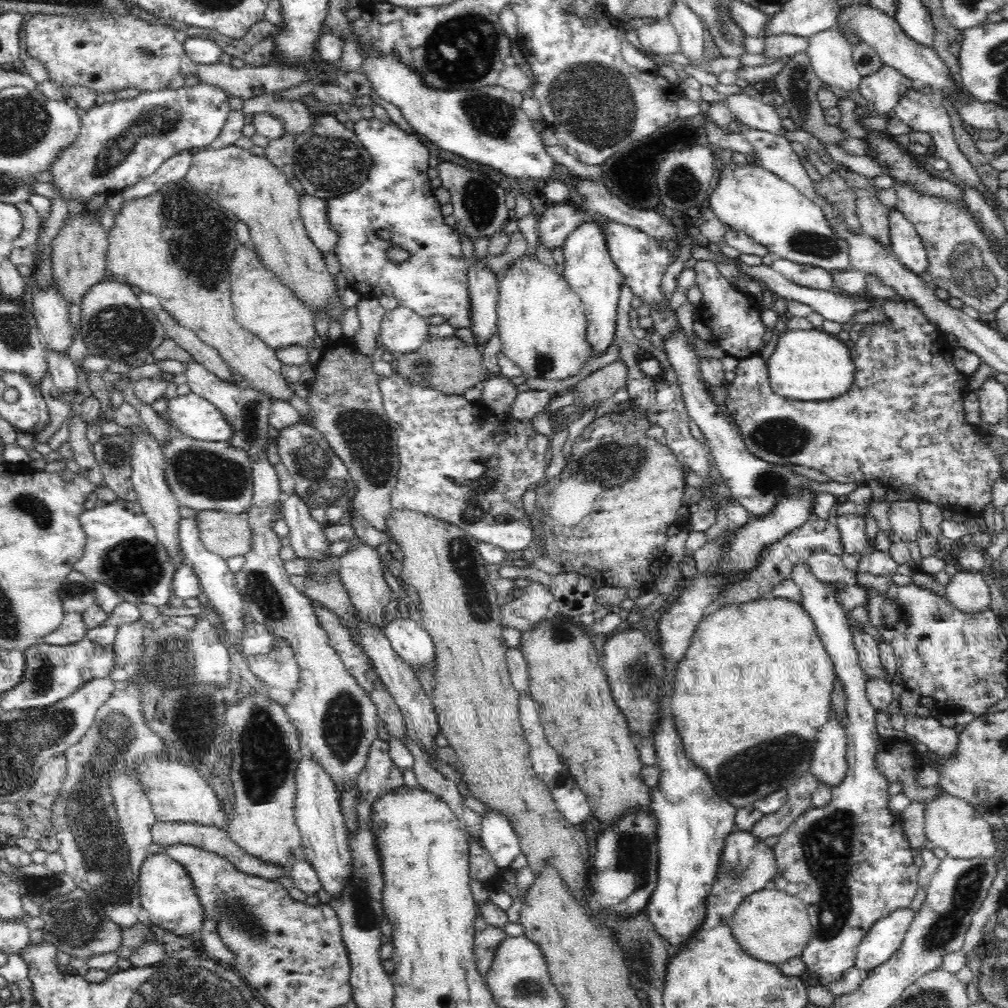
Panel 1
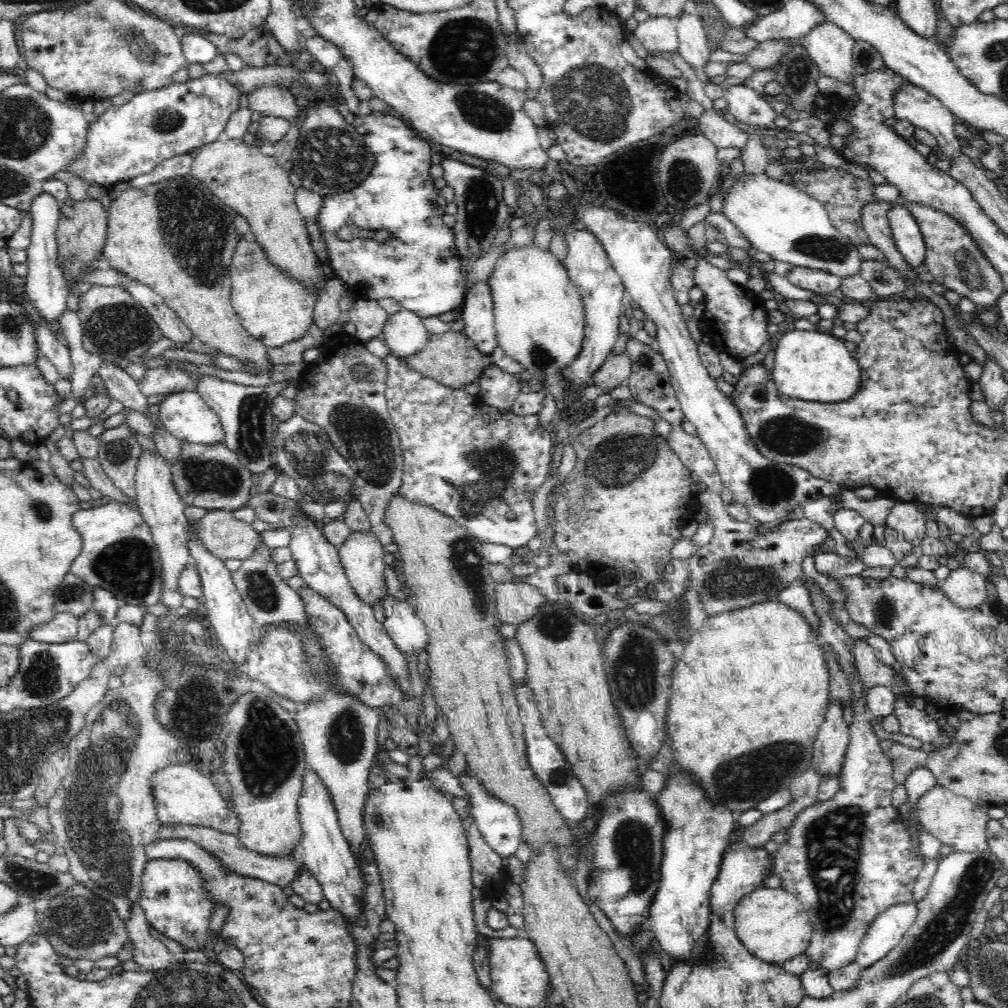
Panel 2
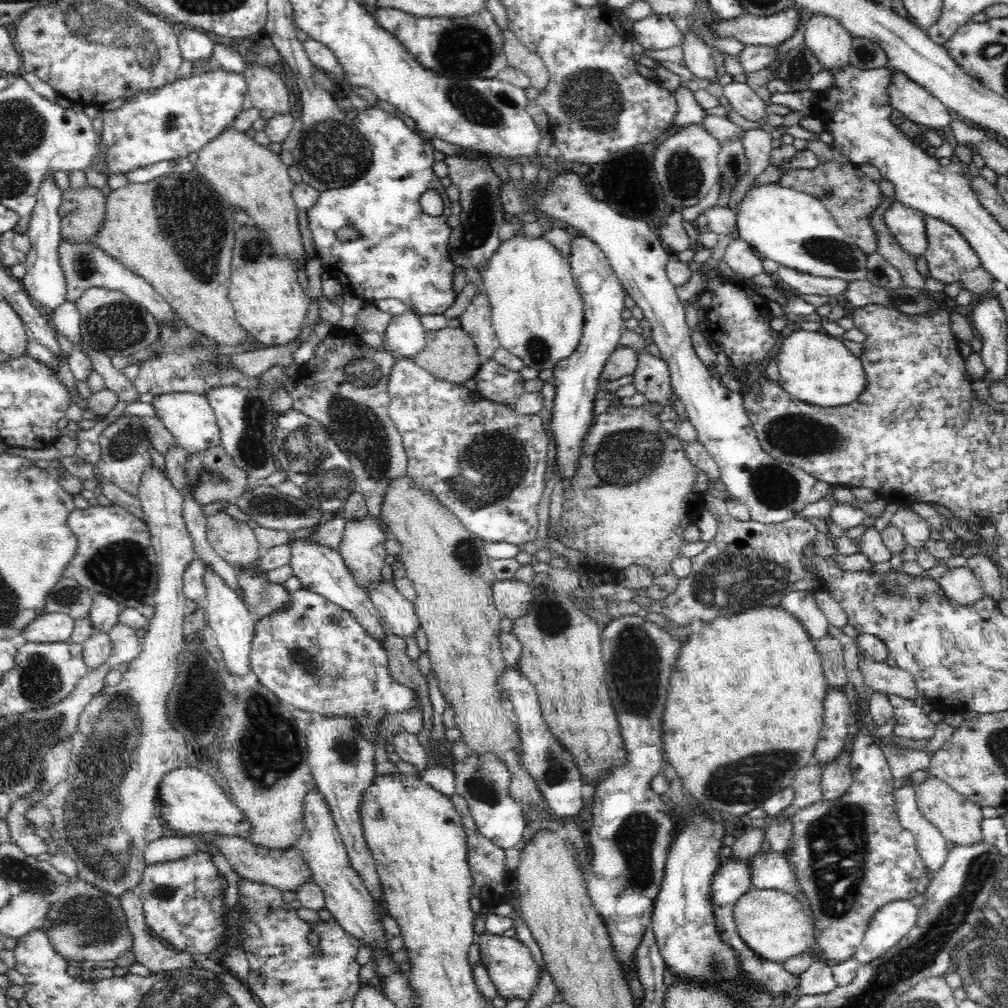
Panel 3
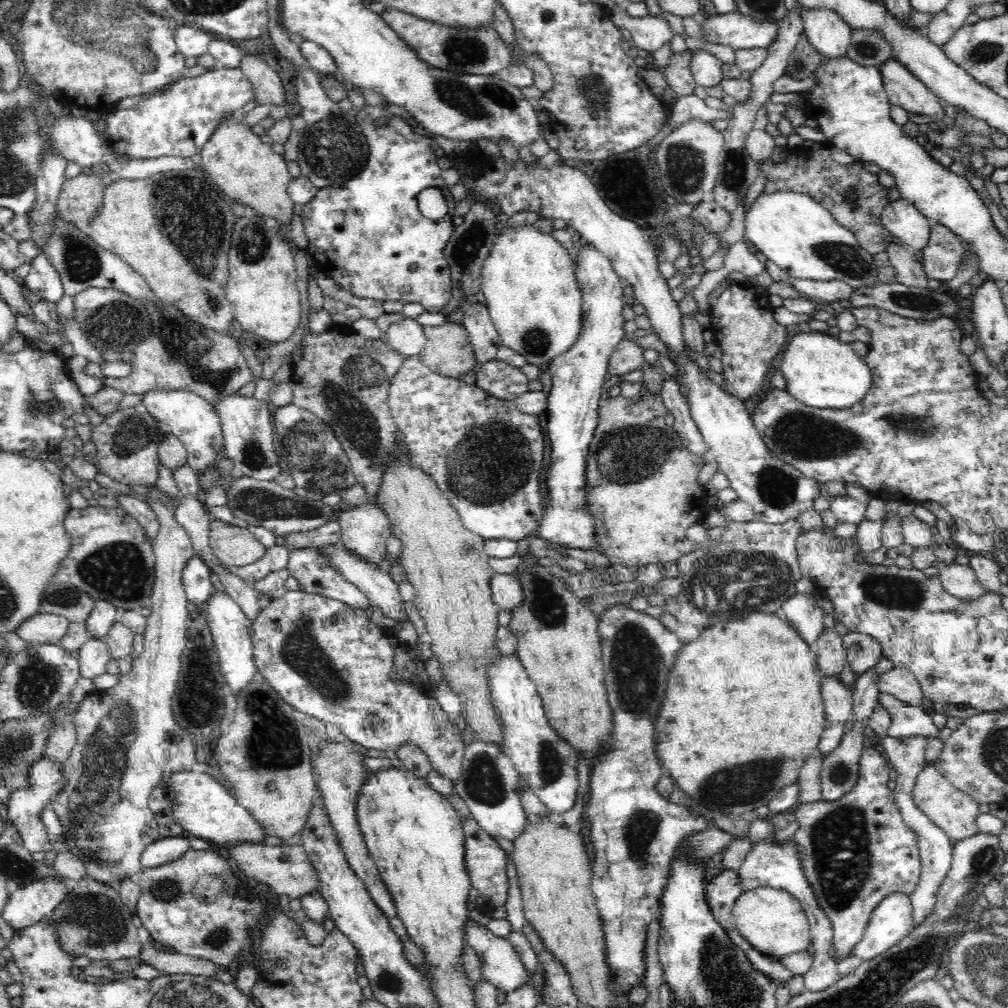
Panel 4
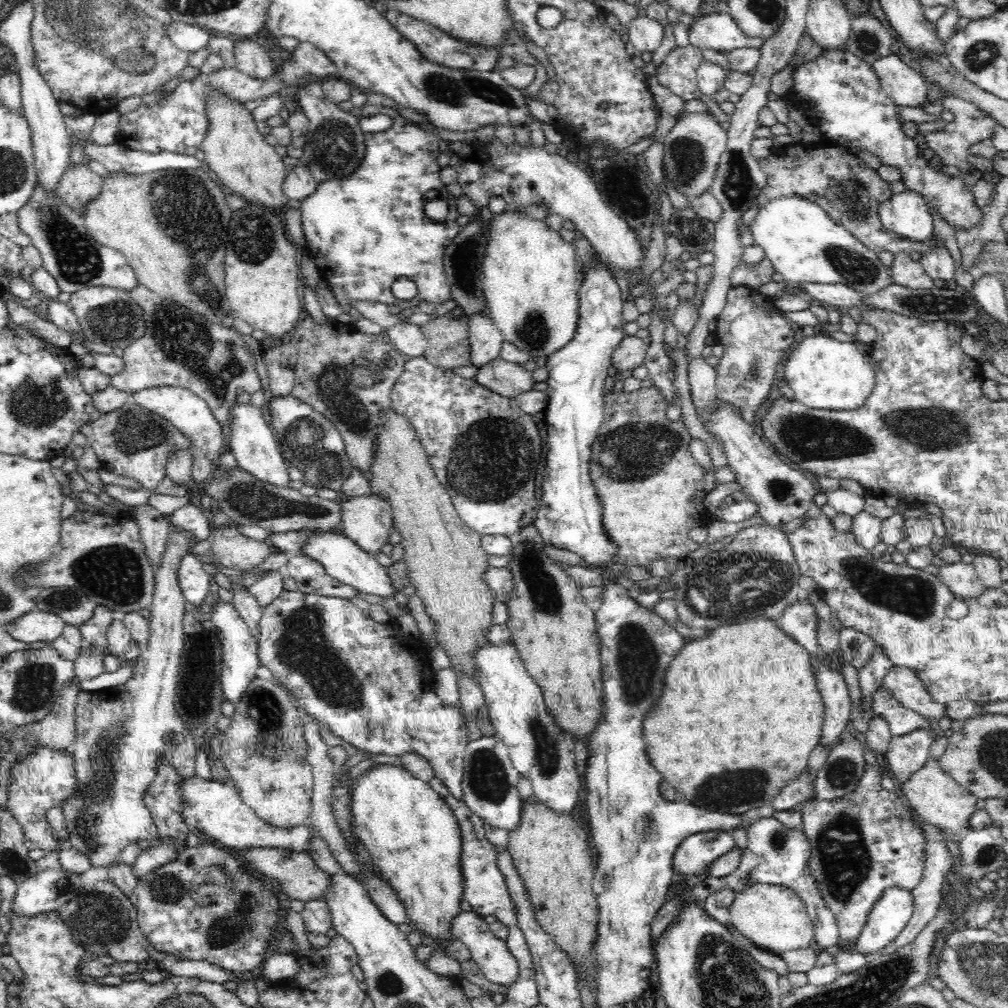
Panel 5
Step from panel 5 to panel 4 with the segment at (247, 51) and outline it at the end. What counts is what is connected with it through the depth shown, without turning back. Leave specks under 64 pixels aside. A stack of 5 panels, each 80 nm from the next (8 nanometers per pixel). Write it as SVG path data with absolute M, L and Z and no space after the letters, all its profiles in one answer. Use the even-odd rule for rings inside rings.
M261 53L241 56L239 67L254 85L254 100L258 104L282 106L285 91L276 70L266 63Z

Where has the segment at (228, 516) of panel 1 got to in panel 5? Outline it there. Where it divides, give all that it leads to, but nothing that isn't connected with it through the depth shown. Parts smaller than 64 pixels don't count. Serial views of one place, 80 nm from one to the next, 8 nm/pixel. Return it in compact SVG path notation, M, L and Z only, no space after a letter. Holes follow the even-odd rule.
M228 525L222 528L212 526L210 539L210 550L218 563L236 570L252 570L254 566L262 564L272 551L268 542L248 538L237 528Z

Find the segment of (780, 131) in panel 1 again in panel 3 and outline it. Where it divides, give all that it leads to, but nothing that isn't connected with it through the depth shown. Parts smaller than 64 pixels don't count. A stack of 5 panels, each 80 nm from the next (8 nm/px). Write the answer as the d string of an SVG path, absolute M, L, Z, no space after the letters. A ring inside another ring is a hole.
M732 81L722 86L723 96L728 98L731 108L740 116L752 121L766 120L769 102L762 100L758 93L745 82Z

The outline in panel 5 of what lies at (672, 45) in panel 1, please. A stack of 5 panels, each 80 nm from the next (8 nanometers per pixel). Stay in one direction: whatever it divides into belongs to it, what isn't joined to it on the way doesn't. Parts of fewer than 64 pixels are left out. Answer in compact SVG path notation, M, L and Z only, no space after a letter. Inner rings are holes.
M647 16L634 18L628 24L628 31L629 41L640 52L654 52L664 38L664 26Z

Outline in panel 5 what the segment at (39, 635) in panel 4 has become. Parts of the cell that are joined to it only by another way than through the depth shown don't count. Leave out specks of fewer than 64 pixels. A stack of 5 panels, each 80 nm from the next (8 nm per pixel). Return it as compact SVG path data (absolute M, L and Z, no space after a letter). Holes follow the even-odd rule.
M34 609L6 625L6 632L24 643L52 643L62 636L66 625L57 614Z

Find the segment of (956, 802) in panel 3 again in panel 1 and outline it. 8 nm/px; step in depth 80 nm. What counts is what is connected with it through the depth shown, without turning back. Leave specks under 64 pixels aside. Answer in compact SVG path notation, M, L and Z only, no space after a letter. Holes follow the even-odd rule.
M940 793L923 807L926 839L935 847L942 848L952 858L972 860L972 858L996 858L993 828L982 814L974 810L974 805L948 793Z

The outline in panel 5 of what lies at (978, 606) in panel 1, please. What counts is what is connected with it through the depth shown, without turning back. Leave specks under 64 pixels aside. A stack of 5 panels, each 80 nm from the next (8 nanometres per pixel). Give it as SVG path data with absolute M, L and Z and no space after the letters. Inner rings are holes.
M972 563L946 564L939 568L939 577L962 600L976 598L986 589Z

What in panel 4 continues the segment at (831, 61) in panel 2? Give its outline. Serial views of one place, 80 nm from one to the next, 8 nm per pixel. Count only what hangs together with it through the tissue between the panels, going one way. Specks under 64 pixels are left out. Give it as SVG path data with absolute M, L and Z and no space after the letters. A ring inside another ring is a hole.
M807 10L803 15L803 32L814 49L822 55L822 61L830 62L844 57L850 46L853 30L834 10Z

